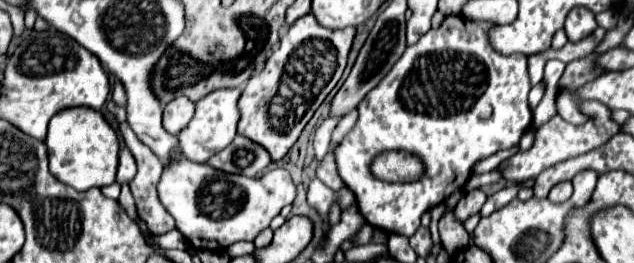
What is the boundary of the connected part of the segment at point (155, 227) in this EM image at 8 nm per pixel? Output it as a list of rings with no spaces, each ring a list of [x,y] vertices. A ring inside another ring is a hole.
[[[122,123],[120,131],[122,131],[122,137],[124,137],[124,145],[130,149],[130,153],[136,159],[136,165],[138,165],[138,173],[130,181],[130,189],[132,189],[134,201],[136,201],[138,215],[140,215],[140,219],[146,221],[148,229],[154,235],[164,235],[164,233],[174,229],[174,219],[160,205],[158,193],[156,193],[156,183],[158,183],[160,173],[162,173],[162,163],[134,135],[134,131],[128,127],[128,123]]]

